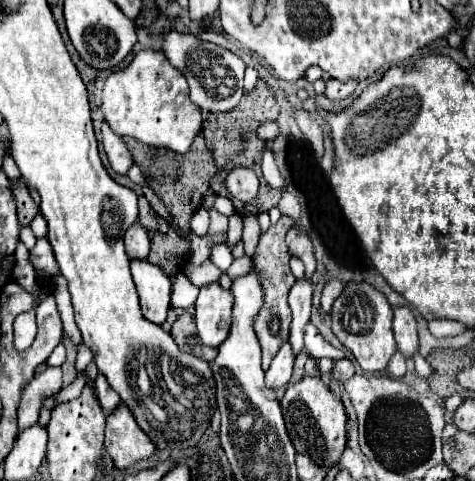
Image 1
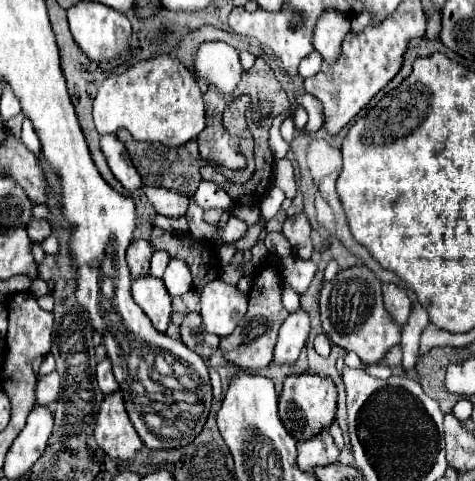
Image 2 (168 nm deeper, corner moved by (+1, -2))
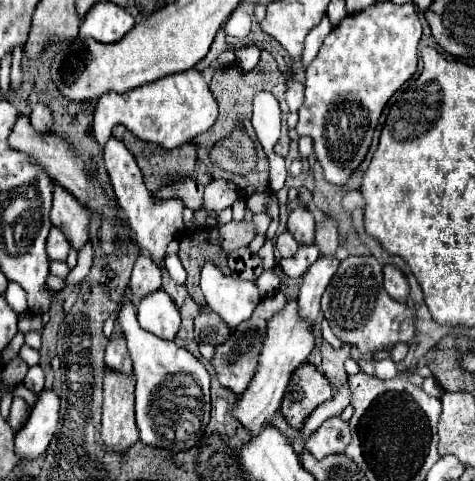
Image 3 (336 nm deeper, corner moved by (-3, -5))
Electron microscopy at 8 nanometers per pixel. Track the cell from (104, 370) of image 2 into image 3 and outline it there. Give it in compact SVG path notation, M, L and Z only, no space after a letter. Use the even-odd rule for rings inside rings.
M124 338L110 340L106 346L106 356L104 356L106 370L110 372L122 372L122 374L132 374L132 362L124 344Z

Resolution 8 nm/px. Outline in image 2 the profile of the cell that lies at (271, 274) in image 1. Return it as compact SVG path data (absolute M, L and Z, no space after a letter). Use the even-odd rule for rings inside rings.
M264 265L258 271L258 275L254 279L254 285L250 289L248 313L238 323L238 327L232 331L232 335L224 337L220 341L220 349L222 349L224 359L228 363L236 365L238 369L256 371L256 369L266 367L272 361L272 353L274 353L274 345L276 345L276 339L278 339L280 325L288 315L286 307L280 301L280 287L282 287L282 279L280 279L278 267L276 265Z

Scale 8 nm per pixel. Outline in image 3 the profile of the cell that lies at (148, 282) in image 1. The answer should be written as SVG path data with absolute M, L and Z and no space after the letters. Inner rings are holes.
M164 290L146 294L144 298L140 298L136 308L138 308L138 322L144 330L164 340L174 340L180 328L180 310Z

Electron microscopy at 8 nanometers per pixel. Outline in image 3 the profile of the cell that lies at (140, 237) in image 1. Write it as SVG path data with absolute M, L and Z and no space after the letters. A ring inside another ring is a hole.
M140 254L134 270L132 270L132 278L130 278L130 292L132 296L138 300L154 290L160 290L162 282L160 282L160 268L154 264L154 260L150 256Z

